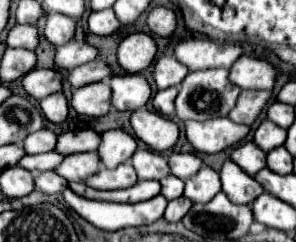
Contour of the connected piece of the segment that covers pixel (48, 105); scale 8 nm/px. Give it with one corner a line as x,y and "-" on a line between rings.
55,93
41,101
41,109
51,123
63,123
69,115
69,103
63,93

